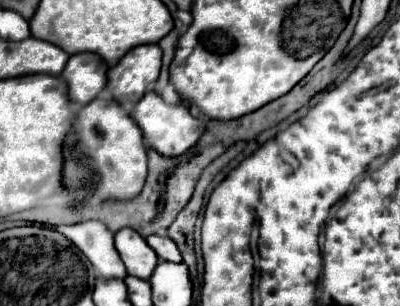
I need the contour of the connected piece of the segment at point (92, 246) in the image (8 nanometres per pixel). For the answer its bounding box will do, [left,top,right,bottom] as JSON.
[57,220,127,280]

